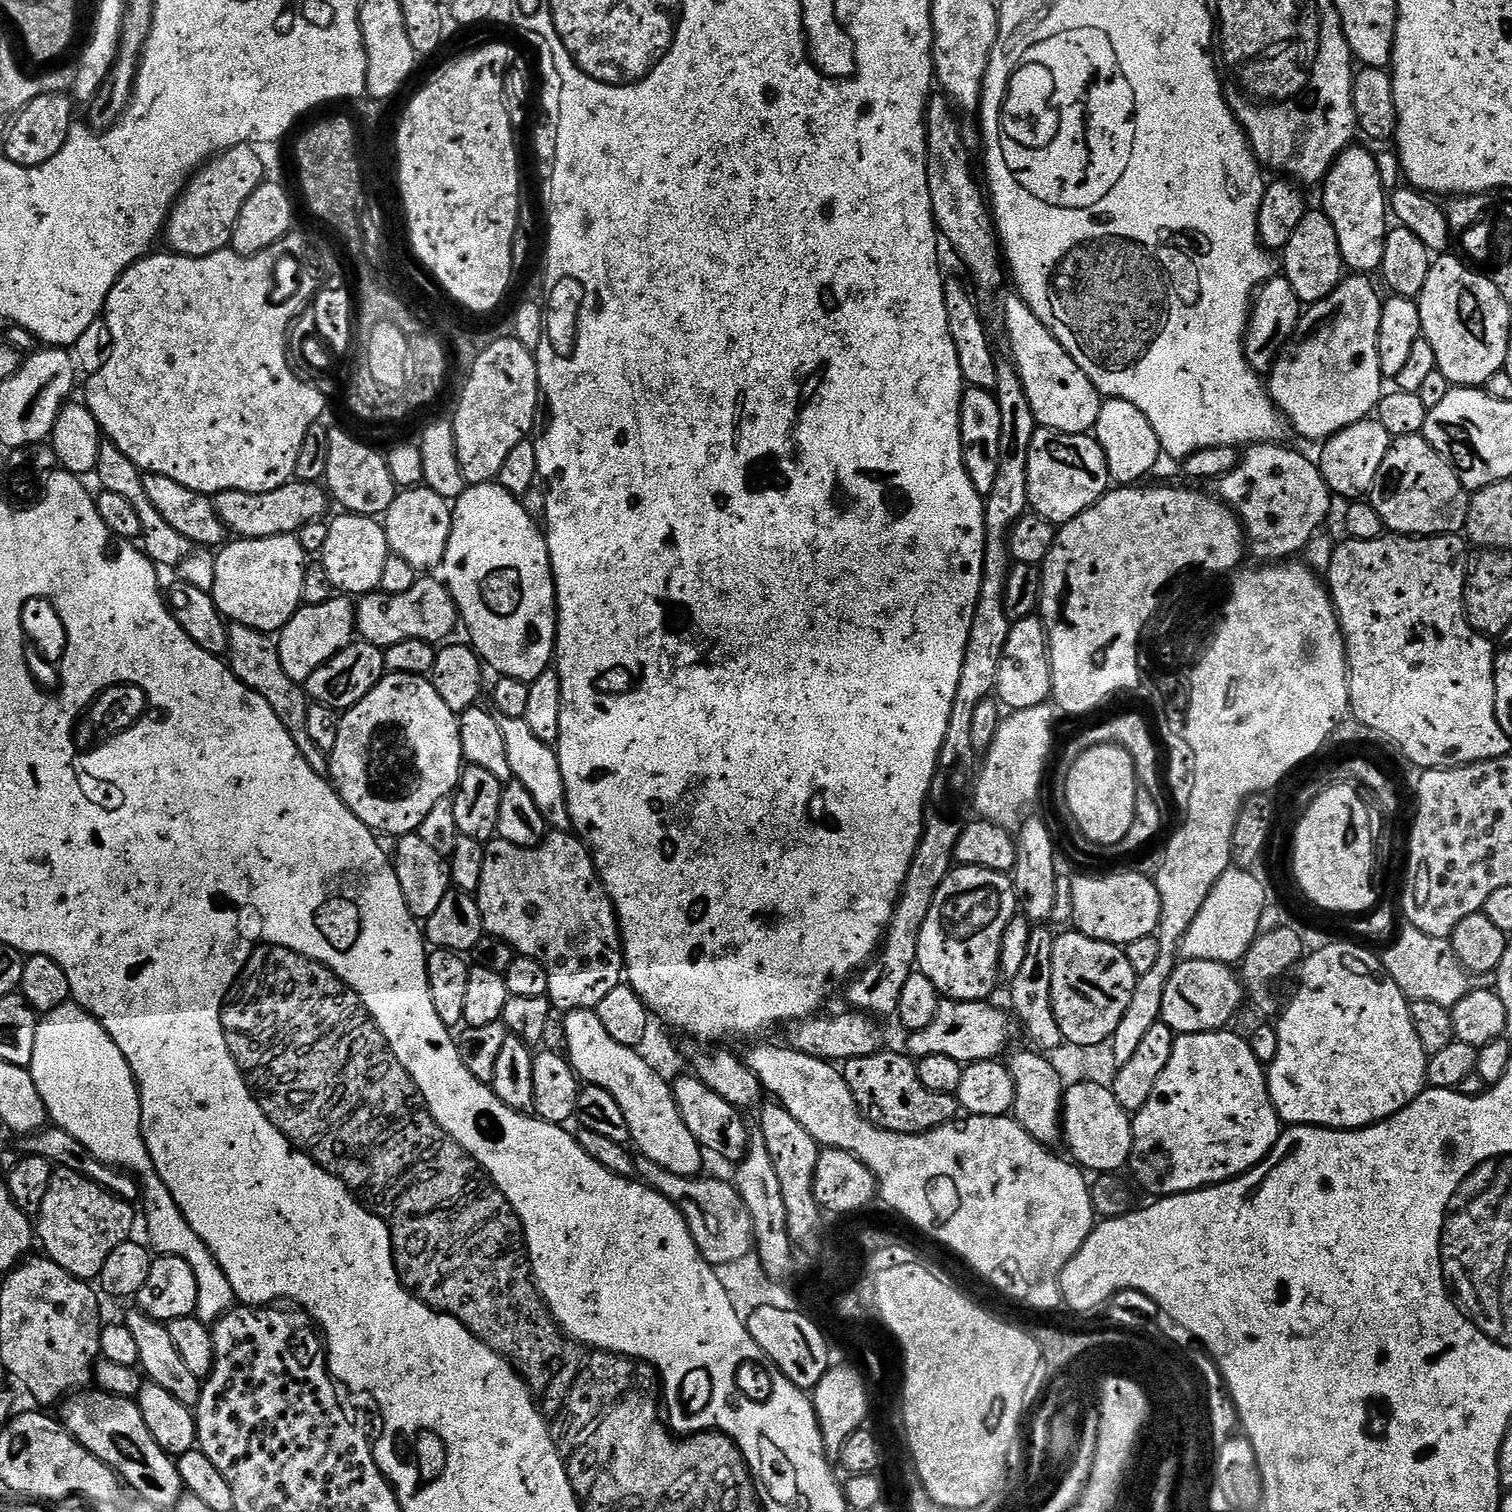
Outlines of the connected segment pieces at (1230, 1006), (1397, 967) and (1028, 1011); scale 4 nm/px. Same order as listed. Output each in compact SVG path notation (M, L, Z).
M1181 959L1166 982L1166 994L1162 994L1160 1018L1173 1032L1185 1036L1199 1032L1218 1032L1229 1027L1240 1003L1245 1003L1244 986L1240 977L1229 965L1205 960Z
M1409 924L1403 928L1397 935L1398 942L1382 954L1384 968L1409 1001L1432 1001L1451 1010L1472 991L1473 977L1457 961L1449 939L1430 938Z
M1036 926L1033 927L1032 933L1030 934L1030 946L1026 950L1026 963L1020 967L1018 970L1018 974L1014 974L1014 978L1010 981L1010 988L1012 988L1012 1008L1011 1011L1014 1013L1016 1011L1016 1016L1020 1019L1020 1028L1024 1031L1024 1036L1029 1040L1031 1047L1035 1049L1035 1051L1041 1054L1052 1054L1052 1051L1055 1050L1059 1044L1063 1045L1065 1043L1064 1035L1062 1034L1062 1030L1058 1026L1058 1018L1054 1018L1054 1006L1052 1005L1052 975L1054 974L1054 942L1056 941L1056 936L1054 935L1053 929L1048 926Z

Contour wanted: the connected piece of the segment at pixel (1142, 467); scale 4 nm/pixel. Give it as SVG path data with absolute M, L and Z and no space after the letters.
M1105 399L1100 405L1100 413L1094 429L1096 441L1106 454L1109 477L1120 486L1136 486L1143 476L1148 476L1156 468L1156 463L1162 460L1160 439L1154 434L1154 426L1138 410L1138 406L1130 406L1125 400Z

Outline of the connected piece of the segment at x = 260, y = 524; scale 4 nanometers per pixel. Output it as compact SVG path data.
M289 482L269 492L239 492L226 490L211 497L212 505L225 529L233 537L245 540L290 536L308 523L323 521L328 512L330 497L320 484Z

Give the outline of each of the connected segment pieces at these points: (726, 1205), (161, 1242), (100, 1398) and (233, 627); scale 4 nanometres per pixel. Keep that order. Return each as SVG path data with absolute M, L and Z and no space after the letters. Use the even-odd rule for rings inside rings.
M639 1154L633 1157L633 1162L635 1177L639 1183L662 1193L688 1217L688 1227L693 1235L696 1235L696 1245L708 1264L717 1268L728 1263L741 1263L746 1260L747 1255L751 1255L755 1247L753 1222L733 1183L706 1178L706 1176L689 1177L670 1174L657 1163L650 1162L648 1158ZM703 1228L707 1236L702 1236L700 1233Z
M74 1002L63 1004L53 1012L43 1013L36 1025L30 1071L38 1094L42 1094L49 1121L70 1134L70 1138L78 1138L103 1164L136 1177L142 1189L142 1224L144 1220L148 1227L147 1243L159 1255L182 1258L182 1262L190 1265L194 1278L198 1278L195 1317L203 1324L215 1324L233 1307L236 1295L222 1266L218 1266L206 1242L194 1234L178 1202L174 1202L170 1190L156 1173L142 1134L140 1090L122 1050L114 1046L114 1038L85 1008Z
M88 1390L77 1394L59 1405L58 1419L64 1429L70 1433L82 1447L94 1458L98 1458L110 1471L116 1473L125 1485L128 1484L137 1493L139 1499L158 1506L161 1510L172 1510L186 1489L176 1469L176 1460L154 1442L154 1434L150 1434L150 1426L146 1426L146 1418L142 1418L142 1410L135 1399L127 1400L121 1396L112 1396L109 1392Z
M229 623L226 663L247 688L253 688L255 692L262 694L262 698L266 698L266 702L270 702L270 710L278 714L278 722L286 726L290 738L294 738L294 746L298 746L302 758L310 762L310 770L314 770L314 774L327 777L329 757L319 752L314 742L310 742L310 733L306 730L306 714L310 703L308 693L301 685L293 682L286 670L282 670L282 660L276 646L277 641L269 633L259 632L250 626Z

